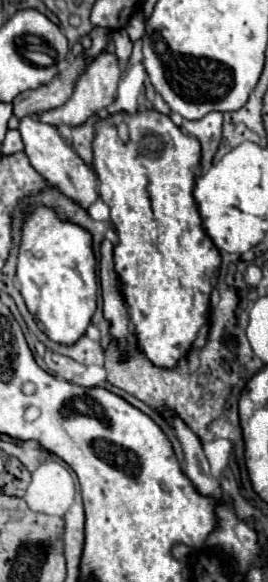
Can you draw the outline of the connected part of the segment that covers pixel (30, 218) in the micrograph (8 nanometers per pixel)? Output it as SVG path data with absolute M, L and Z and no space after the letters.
M29 205L21 225L21 245L17 257L17 287L43 333L57 341L75 343L91 323L97 303L97 261L93 239L81 225L61 219L55 209Z

